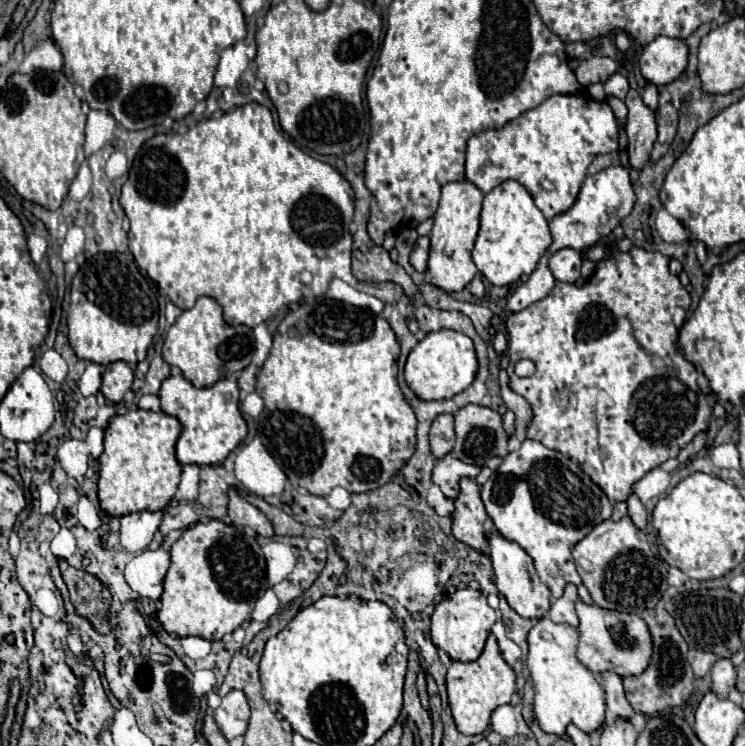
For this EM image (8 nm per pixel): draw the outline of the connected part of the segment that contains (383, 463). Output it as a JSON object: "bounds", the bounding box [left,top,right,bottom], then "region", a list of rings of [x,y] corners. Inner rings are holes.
{"bounds":[256,299,416,497],"region":[[[320,299],[312,305],[304,303],[296,311],[292,311],[284,317],[284,321],[278,325],[278,331],[274,335],[274,345],[272,345],[270,357],[266,359],[266,363],[262,365],[262,369],[258,373],[256,393],[264,399],[264,411],[260,413],[260,419],[258,419],[258,437],[264,441],[264,447],[272,453],[274,461],[288,475],[288,479],[294,487],[302,487],[308,493],[318,495],[318,497],[328,497],[336,485],[348,489],[350,493],[364,493],[364,491],[372,491],[372,489],[386,485],[392,479],[392,475],[396,475],[396,471],[406,465],[406,461],[412,457],[412,453],[416,449],[416,417],[414,417],[412,407],[406,403],[406,399],[398,387],[398,381],[396,381],[398,355],[400,355],[400,343],[398,343],[396,335],[392,333],[392,327],[388,325],[388,321],[384,317],[374,315],[370,309],[360,309],[360,307],[354,307],[348,303],[336,303],[332,299]],[[294,325],[304,331],[304,337],[288,335],[288,329]]]}

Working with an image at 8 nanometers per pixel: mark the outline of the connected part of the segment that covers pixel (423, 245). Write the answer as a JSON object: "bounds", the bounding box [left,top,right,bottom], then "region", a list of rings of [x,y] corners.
{"bounds":[410,237,430,273],"region":[[[418,237],[416,245],[414,245],[414,251],[410,255],[410,263],[416,271],[420,273],[426,273],[428,269],[428,253],[430,253],[430,239],[428,237]]]}

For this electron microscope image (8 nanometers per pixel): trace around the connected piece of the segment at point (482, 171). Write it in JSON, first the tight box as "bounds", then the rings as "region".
{"bounds":[466,93,618,221],"region":[[[554,93],[538,107],[506,123],[502,129],[482,131],[470,137],[466,149],[466,179],[474,183],[482,193],[490,193],[496,185],[514,179],[526,187],[536,207],[550,221],[552,217],[568,211],[574,205],[592,159],[598,153],[616,153],[616,151],[618,151],[618,119],[606,101],[596,101],[584,93],[574,93],[574,95]]]}

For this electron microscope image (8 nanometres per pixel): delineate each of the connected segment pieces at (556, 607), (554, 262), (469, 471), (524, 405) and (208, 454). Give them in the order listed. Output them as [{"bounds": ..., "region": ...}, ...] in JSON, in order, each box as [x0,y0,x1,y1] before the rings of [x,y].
[{"bounds":[548,585,578,627],"region":[[[568,585],[564,595],[560,599],[554,599],[552,601],[552,607],[548,611],[548,617],[554,621],[554,623],[566,623],[566,625],[572,625],[572,627],[578,627],[578,617],[576,617],[576,605],[578,601],[578,591],[576,591],[576,585]]]},{"bounds":[548,249,582,283],"region":[[[560,249],[552,253],[548,267],[556,281],[568,281],[574,283],[580,277],[580,265],[582,265],[582,255],[576,249]]]},{"bounds":[432,455,480,499],"region":[[[448,455],[448,457],[440,459],[438,465],[434,467],[432,481],[442,489],[442,493],[448,499],[456,499],[460,493],[460,479],[464,479],[464,477],[474,479],[478,473],[480,473],[478,465],[468,465],[468,463],[462,463],[460,459]]]},{"bounds":[498,369,532,441],"region":[[[500,369],[498,375],[500,389],[502,389],[502,399],[508,405],[508,409],[512,409],[516,413],[516,439],[524,441],[526,439],[526,423],[532,417],[530,405],[528,401],[524,401],[524,397],[520,397],[518,393],[514,393],[509,386],[509,376],[507,371]]]},{"bounds":[160,375,248,465],"region":[[[182,375],[168,377],[160,389],[162,411],[176,417],[182,433],[176,443],[176,459],[180,465],[222,465],[224,459],[246,439],[248,427],[240,413],[238,383],[234,377],[222,379],[212,387],[196,389]]]}]

